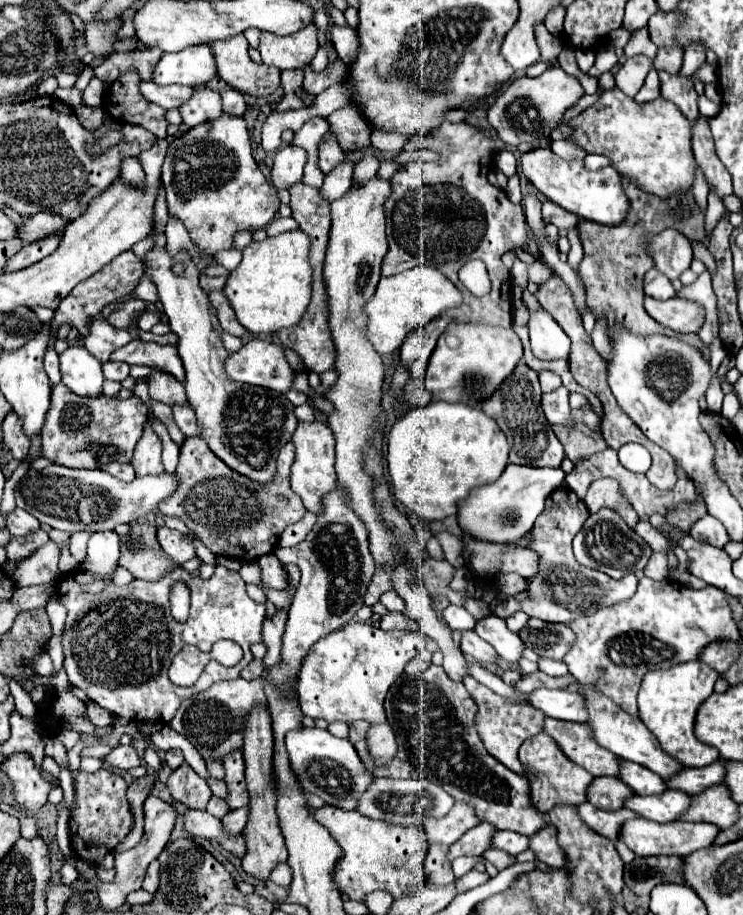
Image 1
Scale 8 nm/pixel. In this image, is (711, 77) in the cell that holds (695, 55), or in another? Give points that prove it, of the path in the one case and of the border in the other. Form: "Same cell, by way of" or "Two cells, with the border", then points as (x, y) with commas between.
Two cells, with the border (694, 76), (697, 72), (697, 69), (699, 69), (699, 67), (701, 67), (701, 65), (703, 65), (703, 63), (706, 62)

